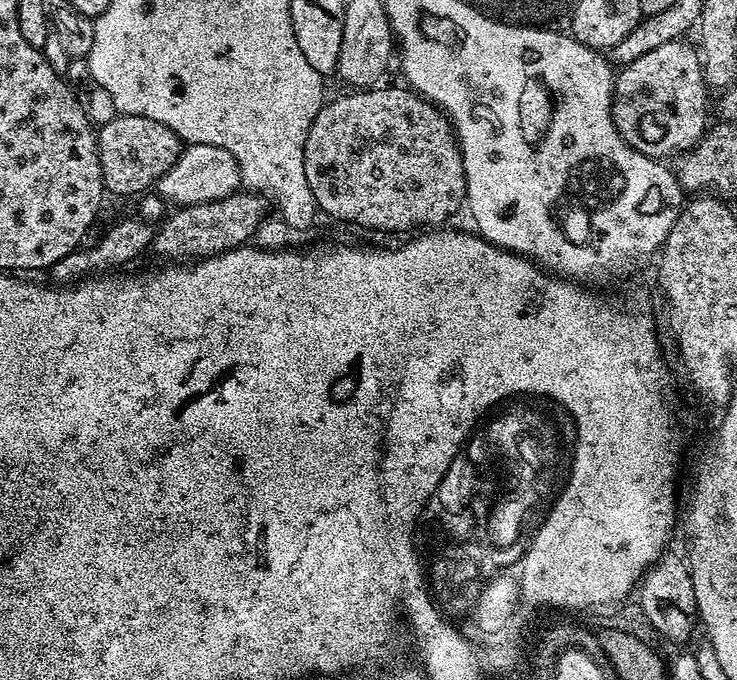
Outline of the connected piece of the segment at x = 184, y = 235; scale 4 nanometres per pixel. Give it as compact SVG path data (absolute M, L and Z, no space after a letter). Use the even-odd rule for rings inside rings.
M241 190L214 202L177 207L156 228L154 252L165 256L168 262L195 262L247 245L269 215L268 208L270 212L269 201L251 190Z

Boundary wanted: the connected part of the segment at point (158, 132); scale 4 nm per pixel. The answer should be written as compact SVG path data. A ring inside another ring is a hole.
M123 114L113 115L113 120L108 120L104 125L99 125L96 145L100 155L100 165L102 166L102 178L104 187L109 193L116 196L139 197L141 194L149 191L155 185L157 180L178 162L182 151L182 141L170 126L162 126L162 122L154 122L154 118L145 116L125 116Z

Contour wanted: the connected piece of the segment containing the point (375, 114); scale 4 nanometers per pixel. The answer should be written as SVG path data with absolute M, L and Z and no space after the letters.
M373 86L367 90L349 91L349 96L340 96L337 100L329 99L314 118L310 130L306 134L304 147L304 169L306 182L310 182L310 194L314 194L317 209L336 220L349 220L352 224L361 224L364 228L373 228L376 232L404 232L407 228L424 226L440 226L455 214L459 208L465 207L468 199L468 183L464 173L464 159L460 153L460 145L453 129L451 120L444 115L430 100L424 99L419 92L413 92L407 86L401 88L384 88Z

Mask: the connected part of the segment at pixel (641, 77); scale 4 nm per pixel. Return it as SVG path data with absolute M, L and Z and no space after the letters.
M687 39L666 42L666 46L658 46L658 50L650 50L650 54L642 54L642 58L634 58L634 62L623 65L615 73L612 85L612 121L618 134L636 152L653 158L675 157L693 148L703 138L708 121L709 89L704 82L704 70L701 55L695 47L688 45Z

